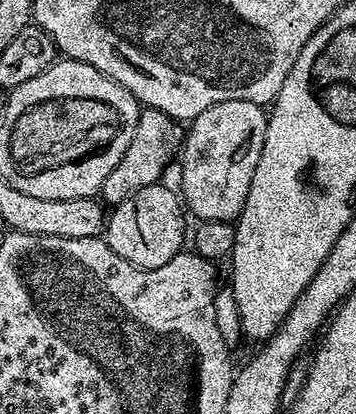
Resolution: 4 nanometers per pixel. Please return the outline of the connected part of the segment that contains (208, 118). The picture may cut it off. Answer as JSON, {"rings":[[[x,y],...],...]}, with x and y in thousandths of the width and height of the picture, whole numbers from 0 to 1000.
{"rings":[[[654,242],[652,246],[607,246],[607,256],[584,256],[584,266],[573,266],[548,290],[531,292],[525,309],[534,312],[528,312],[525,319],[520,312],[517,345],[506,357],[506,386],[511,377],[511,454],[506,452],[506,473],[537,524],[542,524],[539,519],[556,522],[545,527],[553,527],[559,534],[666,534],[671,517],[685,507],[685,488],[697,478],[697,457],[708,449],[708,420],[719,420],[719,401],[730,391],[730,372],[742,362],[742,324],[747,321],[750,287],[753,271],[739,254],[685,246],[683,242]]]}

